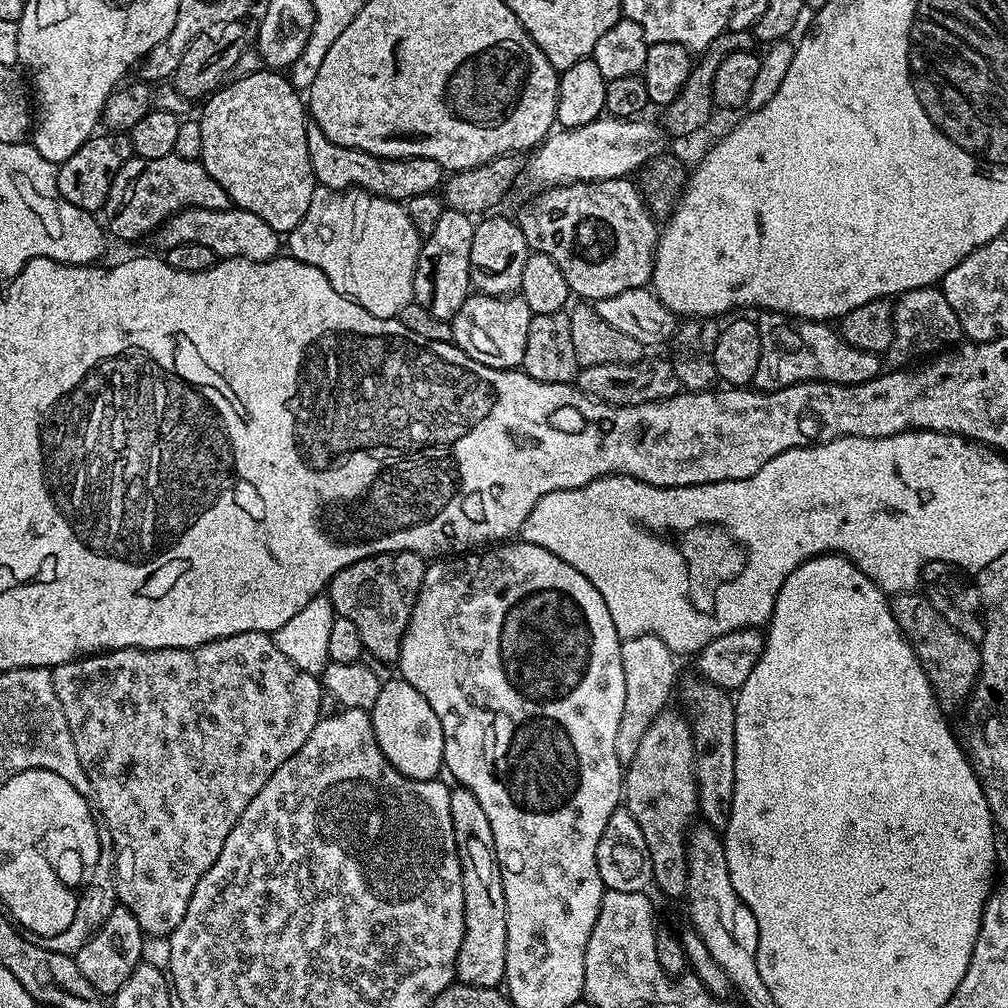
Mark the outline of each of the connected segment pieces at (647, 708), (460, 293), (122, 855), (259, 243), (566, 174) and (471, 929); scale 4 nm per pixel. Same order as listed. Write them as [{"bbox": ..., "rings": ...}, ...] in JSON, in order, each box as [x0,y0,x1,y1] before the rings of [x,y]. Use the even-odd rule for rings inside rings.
[{"bbox":[614,636,677,766],"rings":[[[639,636],[623,641],[620,646],[622,654],[622,674],[626,674],[626,706],[622,706],[622,722],[618,722],[618,735],[614,741],[614,750],[621,765],[626,766],[642,742],[642,734],[658,718],[658,714],[669,707],[668,699],[672,696],[672,687],[676,684],[677,657],[657,636]]]},{"bbox":[412,210,476,321],"rings":[[[444,210],[423,237],[412,295],[415,303],[426,306],[434,318],[452,321],[462,302],[466,302],[470,295],[470,242],[474,238],[475,229],[476,224],[469,213]]]},{"bbox":[51,632,322,937],"rings":[[[266,632],[234,634],[206,642],[197,648],[114,648],[59,664],[51,669],[51,674],[54,694],[58,694],[58,702],[62,702],[62,710],[74,738],[74,750],[78,750],[78,762],[82,762],[82,770],[86,770],[86,778],[90,778],[90,786],[94,790],[95,811],[106,822],[106,830],[110,830],[116,855],[116,899],[123,908],[130,910],[130,914],[134,914],[134,918],[138,918],[138,926],[145,936],[171,937],[172,932],[178,930],[178,922],[186,918],[186,906],[198,882],[206,870],[218,862],[218,854],[222,854],[222,846],[226,846],[226,838],[230,838],[230,830],[234,830],[246,806],[250,806],[258,790],[266,786],[274,770],[278,770],[282,762],[302,750],[302,742],[310,738],[310,730],[314,730],[314,726],[322,719],[321,681],[306,674],[306,670],[298,670],[298,666],[294,666],[294,662],[290,662],[290,658],[278,650],[275,639]]]},{"bbox":[154,206,282,260],"rings":[[[229,206],[222,210],[206,210],[205,208],[184,208],[175,212],[165,220],[155,233],[154,239],[160,250],[174,246],[182,246],[182,242],[199,242],[201,246],[210,246],[218,258],[242,258],[243,260],[272,260],[281,251],[282,236],[258,214],[250,214],[250,210],[242,210]]]},{"bbox":[526,118,666,189],"rings":[[[601,118],[581,128],[553,131],[527,157],[526,176],[528,172],[529,178],[540,184],[536,186],[541,189],[555,188],[558,184],[628,178],[665,151],[664,140],[666,136],[659,123],[647,124],[644,118]]]},{"bbox":[450,787,506,988],"rings":[[[453,787],[450,791],[450,822],[454,822],[454,842],[462,866],[464,895],[464,933],[456,959],[456,980],[470,986],[495,988],[503,985],[506,970],[506,894],[496,861],[494,830],[486,818],[478,798],[468,788]]]}]

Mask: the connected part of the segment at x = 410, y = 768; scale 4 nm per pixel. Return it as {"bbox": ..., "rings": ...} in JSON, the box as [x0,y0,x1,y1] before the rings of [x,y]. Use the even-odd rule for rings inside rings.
{"bbox":[371,678,444,780],"rings":[[[402,678],[383,681],[377,704],[371,708],[372,729],[382,754],[406,778],[434,780],[444,768],[444,735],[438,714],[430,710],[430,702]]]}

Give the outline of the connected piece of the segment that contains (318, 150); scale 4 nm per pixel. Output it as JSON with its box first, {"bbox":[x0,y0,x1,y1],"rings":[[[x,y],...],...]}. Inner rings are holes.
{"bbox":[306,123,446,202],"rings":[[[309,123],[306,130],[306,150],[310,150],[310,166],[317,185],[339,192],[358,188],[361,192],[369,192],[387,200],[407,202],[419,195],[435,193],[446,176],[446,170],[438,162],[434,162],[434,158],[395,160],[338,146],[330,142],[330,138],[326,138],[326,134],[322,134],[322,130],[318,130],[318,126],[314,123]]]}

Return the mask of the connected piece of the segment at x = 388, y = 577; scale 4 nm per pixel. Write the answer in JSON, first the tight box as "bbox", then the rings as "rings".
{"bbox":[326,552,425,661],"rings":[[[383,552],[367,556],[334,574],[326,595],[337,616],[350,618],[358,626],[365,653],[376,660],[399,661],[402,638],[422,586],[425,557],[417,552]]]}

